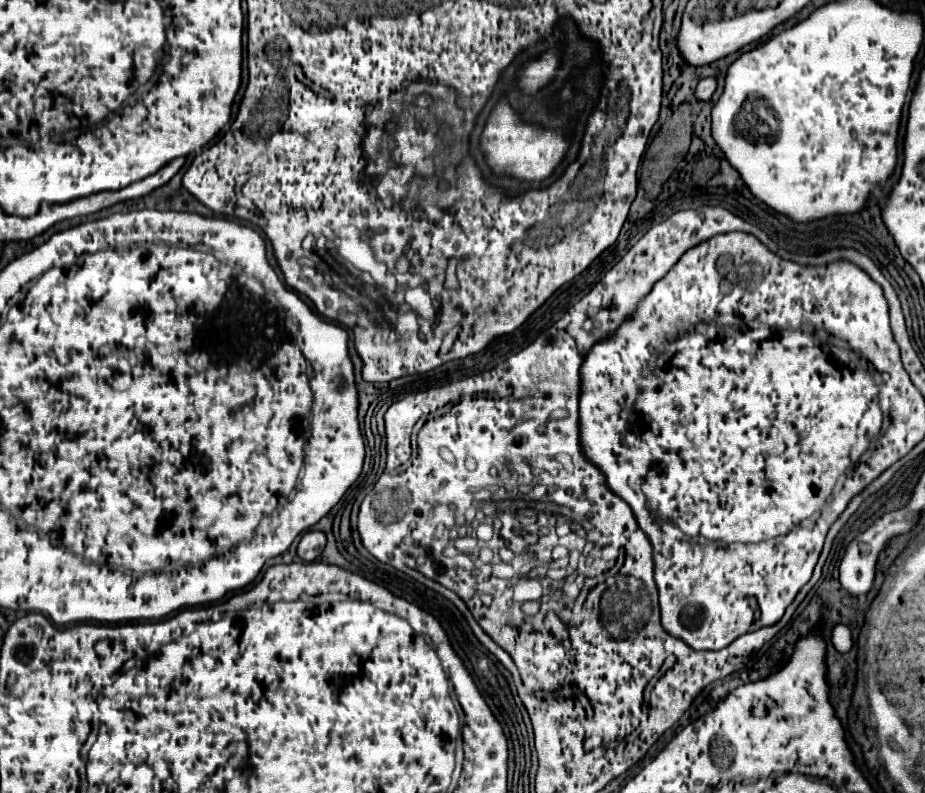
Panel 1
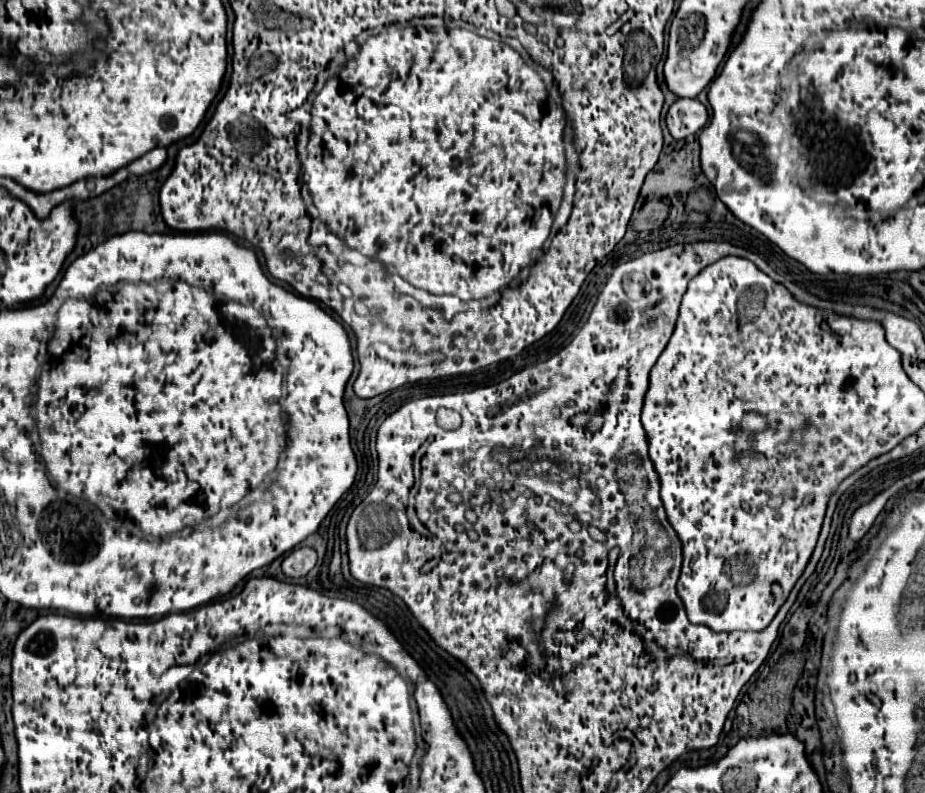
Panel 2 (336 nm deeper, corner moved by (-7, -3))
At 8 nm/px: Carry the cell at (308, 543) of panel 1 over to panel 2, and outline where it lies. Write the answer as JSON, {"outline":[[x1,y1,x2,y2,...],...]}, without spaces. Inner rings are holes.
{"outline":[[313,547,293,549,281,563,281,569,289,577,305,577,317,563,317,551]]}

